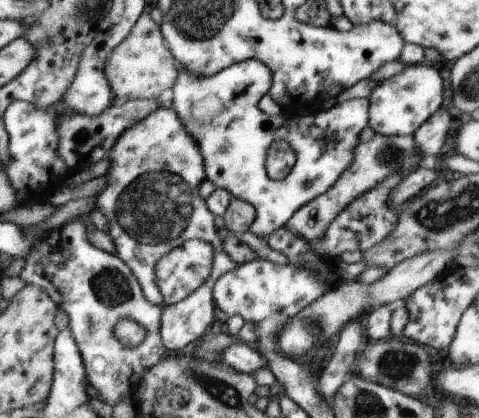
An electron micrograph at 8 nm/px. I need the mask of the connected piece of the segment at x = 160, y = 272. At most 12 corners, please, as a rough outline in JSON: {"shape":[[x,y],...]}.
{"shape":[[191,239],[162,257],[155,279],[167,305],[213,273],[215,249]]}

